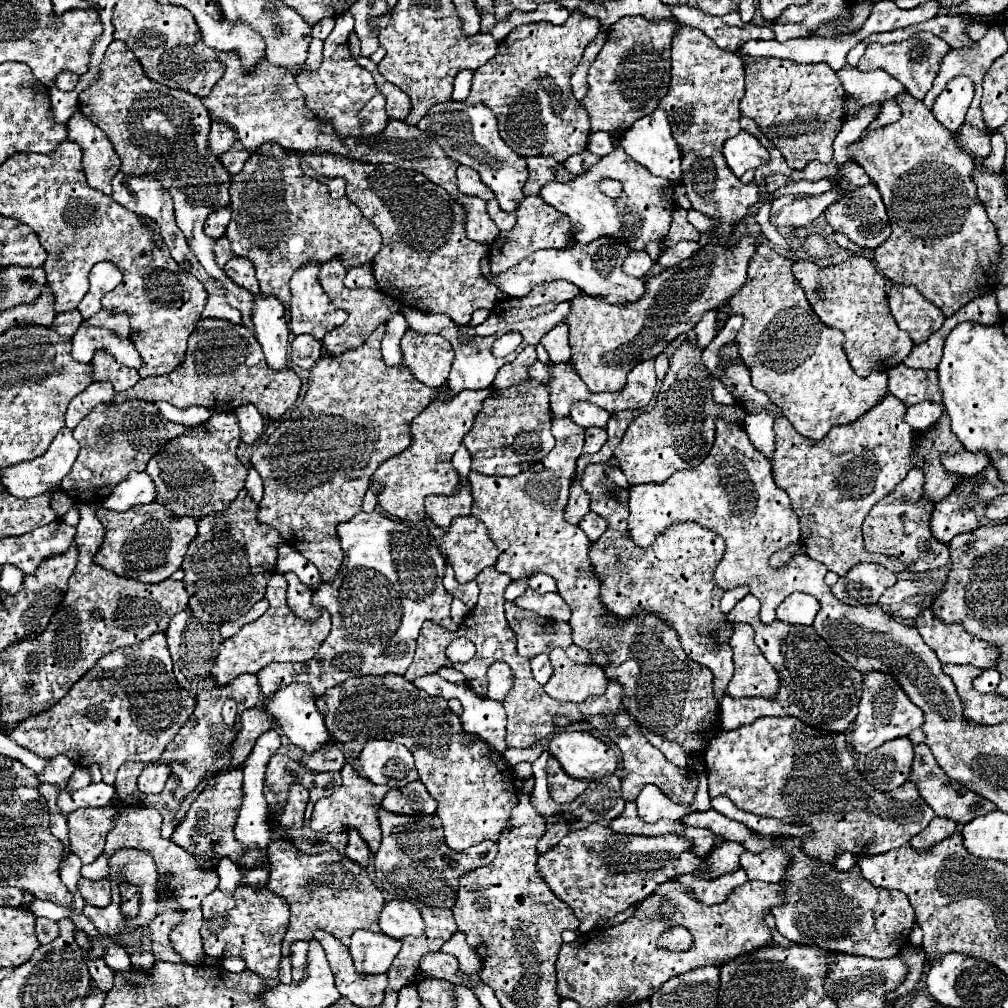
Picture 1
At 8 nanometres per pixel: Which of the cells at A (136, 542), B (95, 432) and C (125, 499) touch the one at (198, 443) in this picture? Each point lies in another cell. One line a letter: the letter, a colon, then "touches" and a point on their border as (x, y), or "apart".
A: touches (173, 514)
B: touches (163, 444)
C: touches (153, 483)

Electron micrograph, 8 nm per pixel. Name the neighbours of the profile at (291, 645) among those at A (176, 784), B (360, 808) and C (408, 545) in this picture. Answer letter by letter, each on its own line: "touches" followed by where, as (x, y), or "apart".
A: touches (234, 679)
B: apart
C: touches (308, 659)

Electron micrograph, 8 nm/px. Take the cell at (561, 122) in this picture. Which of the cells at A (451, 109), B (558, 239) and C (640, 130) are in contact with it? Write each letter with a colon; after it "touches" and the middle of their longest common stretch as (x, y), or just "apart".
A: touches (498, 126)
B: apart
C: apart

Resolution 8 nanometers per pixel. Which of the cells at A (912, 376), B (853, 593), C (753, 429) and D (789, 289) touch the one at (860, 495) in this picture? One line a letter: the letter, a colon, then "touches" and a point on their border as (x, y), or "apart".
A: touches (897, 398)
B: touches (869, 562)
C: touches (775, 439)
D: touches (833, 426)

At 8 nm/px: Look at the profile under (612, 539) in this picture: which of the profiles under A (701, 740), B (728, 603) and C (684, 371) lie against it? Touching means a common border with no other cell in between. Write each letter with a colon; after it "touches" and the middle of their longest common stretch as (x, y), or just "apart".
A: touches (681, 645)
B: touches (720, 604)
C: touches (617, 459)

